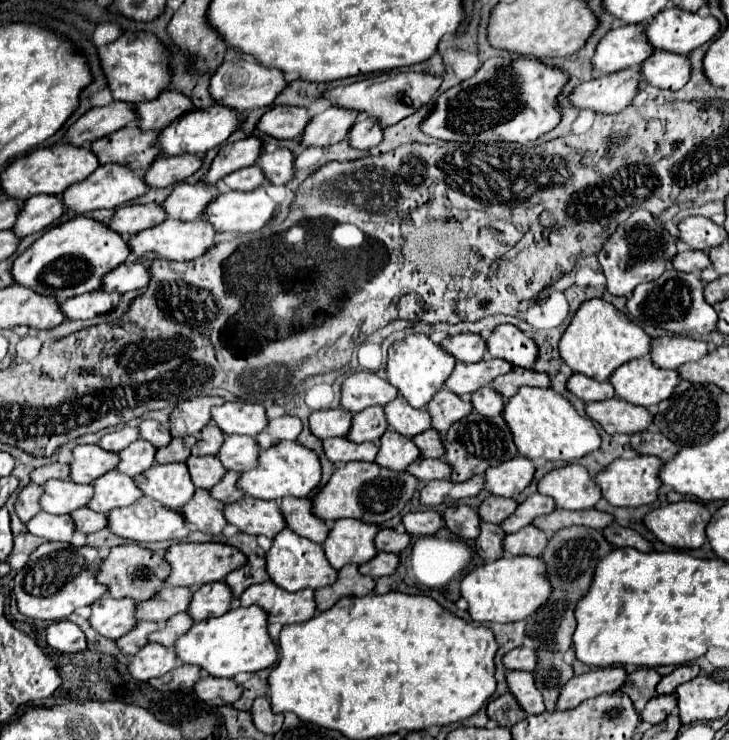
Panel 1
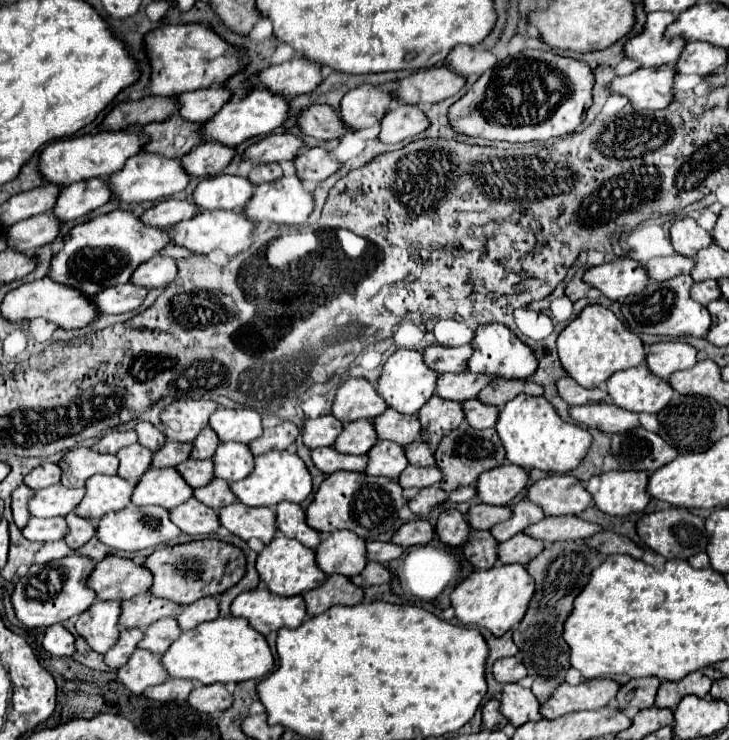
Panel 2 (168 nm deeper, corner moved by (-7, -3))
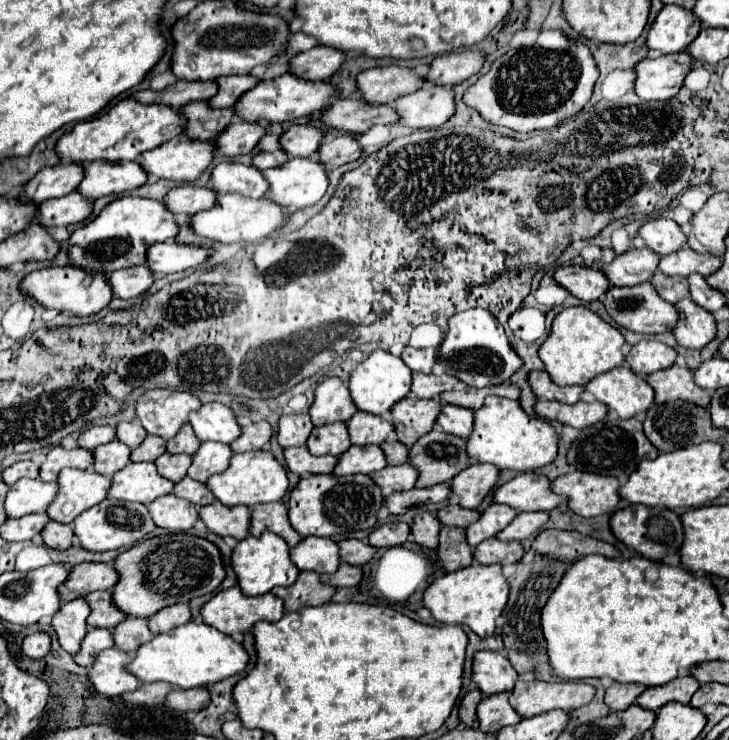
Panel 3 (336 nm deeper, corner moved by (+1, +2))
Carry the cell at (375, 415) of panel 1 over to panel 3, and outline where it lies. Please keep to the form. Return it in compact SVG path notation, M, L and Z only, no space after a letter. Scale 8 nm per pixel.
M345 422L319 426L311 432L311 436L307 440L307 448L315 456L321 456L321 454L339 456L345 450L349 450L349 446L351 446L349 428L345 426Z

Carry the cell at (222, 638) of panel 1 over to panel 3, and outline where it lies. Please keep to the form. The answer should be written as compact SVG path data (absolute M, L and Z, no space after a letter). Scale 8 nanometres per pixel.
M187 622L185 626L177 626L169 634L157 634L151 642L143 644L133 662L127 666L141 682L169 682L177 688L195 688L219 682L233 674L239 674L247 668L249 654L243 644L235 642L231 636L205 626L205 622Z

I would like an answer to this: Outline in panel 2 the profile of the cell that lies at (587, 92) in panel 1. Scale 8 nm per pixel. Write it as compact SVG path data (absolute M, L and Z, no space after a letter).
M641 67L631 75L615 77L611 91L629 99L635 109L665 109L673 101L675 67Z

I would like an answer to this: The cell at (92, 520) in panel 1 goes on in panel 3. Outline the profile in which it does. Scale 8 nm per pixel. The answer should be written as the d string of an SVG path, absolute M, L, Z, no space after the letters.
M49 522L41 534L43 534L43 542L49 548L57 548L57 550L67 550L75 538L71 524L61 524L61 522Z

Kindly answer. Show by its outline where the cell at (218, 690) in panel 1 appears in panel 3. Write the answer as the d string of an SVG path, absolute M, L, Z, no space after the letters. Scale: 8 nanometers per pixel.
M193 688L193 690L173 690L167 696L167 706L171 710L179 710L179 712L199 712L203 710L207 704L211 702L209 698L209 690L207 688Z

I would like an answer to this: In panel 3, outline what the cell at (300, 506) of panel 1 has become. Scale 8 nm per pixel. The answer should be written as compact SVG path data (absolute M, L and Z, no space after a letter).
M269 502L269 504L261 504L261 506L253 506L251 512L251 534L259 536L265 530L279 534L281 538L285 538L285 542L293 548L297 546L297 542L301 542L301 534L297 534L297 530L293 530L289 516L287 516L287 506L283 502Z

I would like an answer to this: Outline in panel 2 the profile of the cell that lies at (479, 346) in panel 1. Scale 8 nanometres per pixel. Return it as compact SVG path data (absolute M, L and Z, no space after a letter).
M431 345L423 351L423 361L429 369L443 373L463 373L467 371L465 363L469 359L469 345L463 347L441 347Z

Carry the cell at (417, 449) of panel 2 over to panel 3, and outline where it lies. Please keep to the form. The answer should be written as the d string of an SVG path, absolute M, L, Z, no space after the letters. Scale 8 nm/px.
M389 436L387 442L381 444L385 456L387 456L387 464L405 464L409 460L409 448L403 442L397 442L397 436Z

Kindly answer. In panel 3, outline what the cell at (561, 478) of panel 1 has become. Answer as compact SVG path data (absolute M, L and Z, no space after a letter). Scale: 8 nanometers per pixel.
M523 472L495 490L495 502L513 506L519 512L533 512L533 510L551 512L559 504L565 504L565 498L553 494L549 486L551 480L547 476L535 472Z

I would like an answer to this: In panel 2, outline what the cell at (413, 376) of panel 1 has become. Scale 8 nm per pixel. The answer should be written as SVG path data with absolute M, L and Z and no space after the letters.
M397 349L385 361L375 389L377 389L379 397L387 403L387 407L393 407L395 411L401 411L403 415L415 415L419 411L419 407L423 407L425 401L429 401L429 397L433 395L435 381L437 381L437 373L429 371L429 367L425 367L419 351Z

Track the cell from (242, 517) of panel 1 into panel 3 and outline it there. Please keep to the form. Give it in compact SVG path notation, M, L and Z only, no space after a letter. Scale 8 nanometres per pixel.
M217 500L199 508L199 516L211 532L219 536L233 536L237 540L249 536L249 514L251 510L247 506L225 506Z

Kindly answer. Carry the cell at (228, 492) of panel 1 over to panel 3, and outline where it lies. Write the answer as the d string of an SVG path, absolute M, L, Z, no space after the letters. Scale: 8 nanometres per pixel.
M189 476L185 480L181 480L179 484L175 484L173 494L193 502L195 506L207 506L207 504L211 504L215 500L213 494L209 494L209 488L205 484L197 482L197 480L189 478Z

